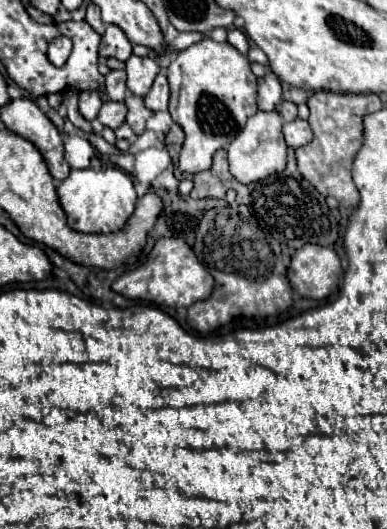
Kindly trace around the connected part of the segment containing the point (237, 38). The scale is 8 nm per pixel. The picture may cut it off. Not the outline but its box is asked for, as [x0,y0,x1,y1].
[227,28,249,56]

